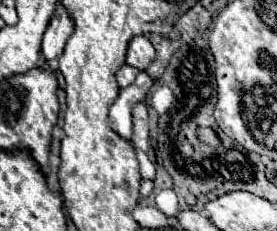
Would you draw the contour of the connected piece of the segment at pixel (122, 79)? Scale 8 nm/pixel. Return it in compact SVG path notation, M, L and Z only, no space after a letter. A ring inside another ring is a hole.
M123 65L123 67L117 71L117 75L115 75L117 85L119 85L119 87L127 87L127 85L131 85L131 83L135 81L137 73L139 73L139 71L137 71L135 67L131 67L131 65Z

